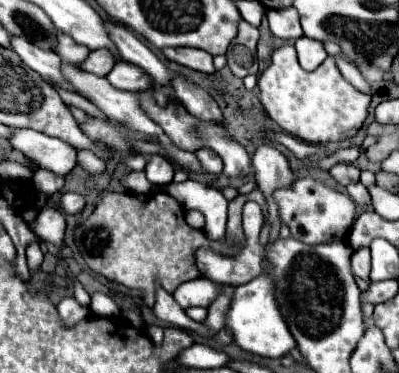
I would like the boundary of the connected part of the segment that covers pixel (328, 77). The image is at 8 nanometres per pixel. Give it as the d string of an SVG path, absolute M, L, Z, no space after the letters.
M283 45L273 51L271 65L261 73L257 85L259 101L269 117L287 133L309 143L353 137L361 129L371 103L371 95L357 91L343 79L333 57L327 57L315 71L305 71L297 61L293 45Z

